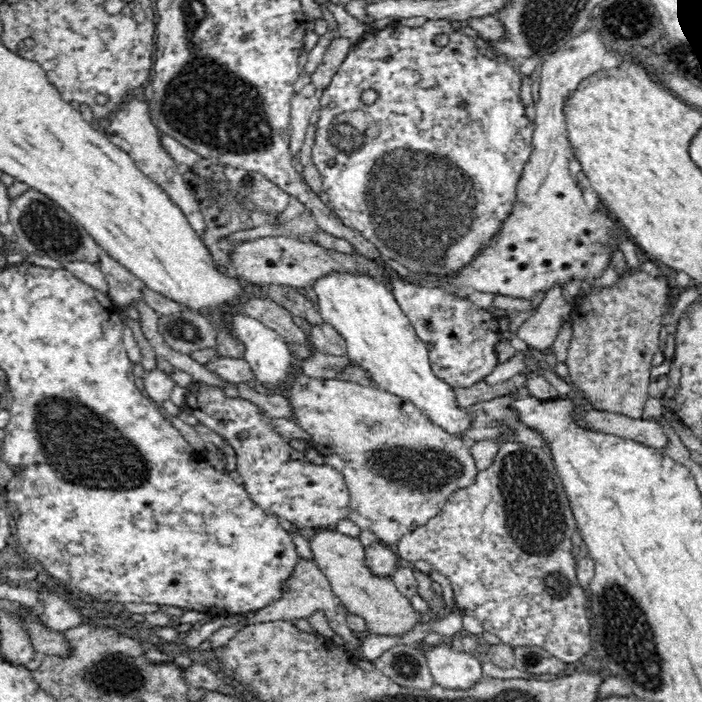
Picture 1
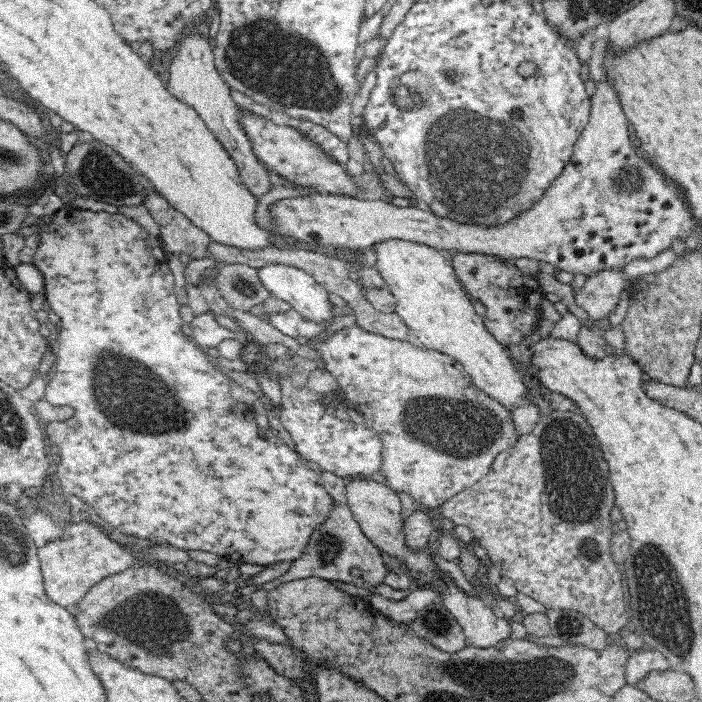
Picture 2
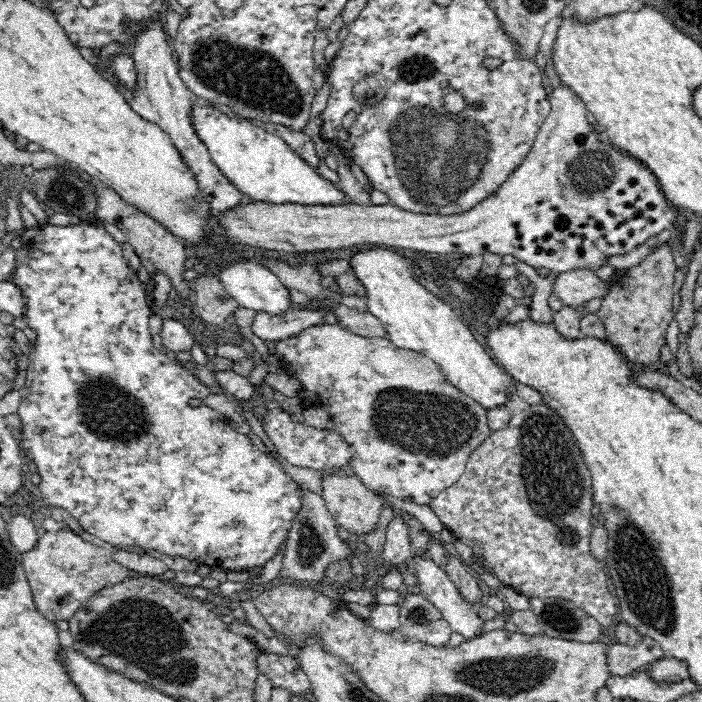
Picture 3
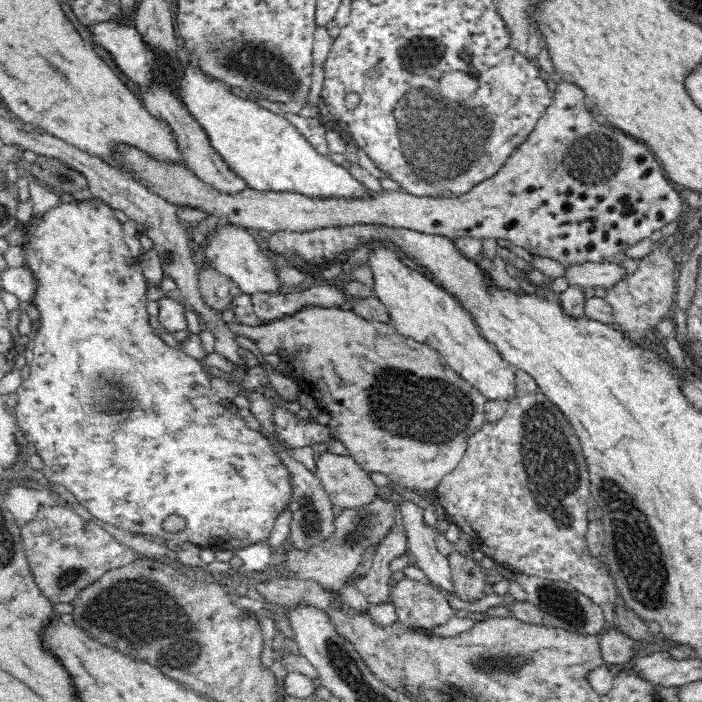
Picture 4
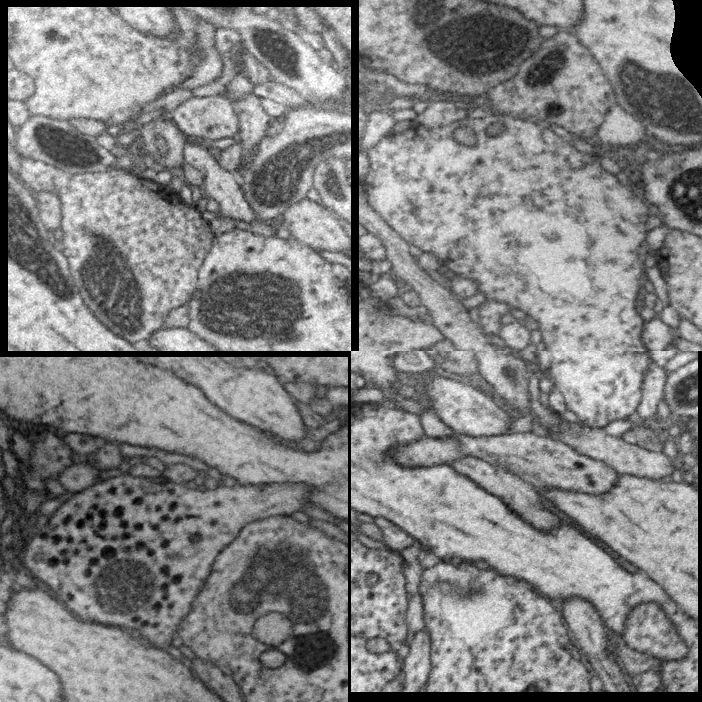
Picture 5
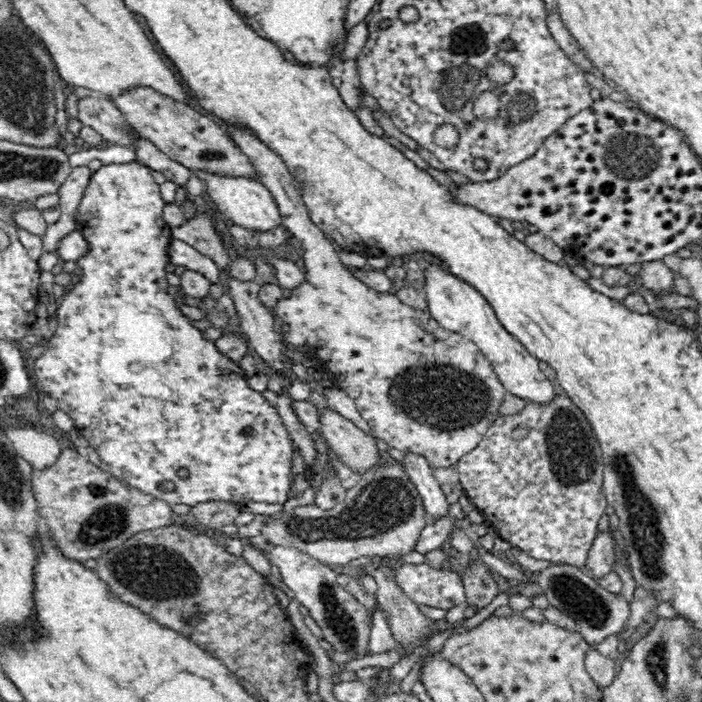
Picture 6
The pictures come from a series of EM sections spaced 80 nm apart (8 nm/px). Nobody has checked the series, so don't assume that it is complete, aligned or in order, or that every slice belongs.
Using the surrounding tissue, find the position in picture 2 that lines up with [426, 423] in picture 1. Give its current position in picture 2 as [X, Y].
[473, 384]

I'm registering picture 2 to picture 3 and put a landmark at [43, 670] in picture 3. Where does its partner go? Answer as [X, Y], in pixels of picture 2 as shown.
[54, 654]

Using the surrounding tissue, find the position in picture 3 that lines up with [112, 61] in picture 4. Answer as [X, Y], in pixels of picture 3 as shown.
[110, 79]

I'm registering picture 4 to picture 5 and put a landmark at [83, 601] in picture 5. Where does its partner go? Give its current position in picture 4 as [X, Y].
[636, 155]

